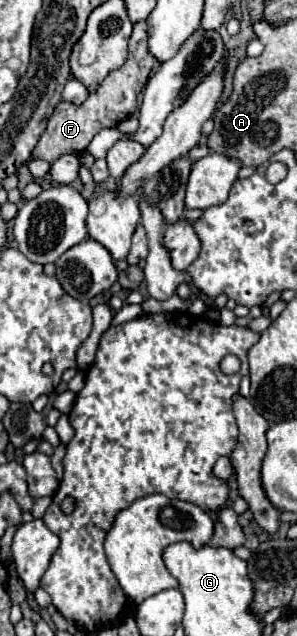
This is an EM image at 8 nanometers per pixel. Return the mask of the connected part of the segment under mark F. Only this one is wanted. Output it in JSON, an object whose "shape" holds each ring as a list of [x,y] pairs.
{"shape":[[[137,22],[133,26],[133,34],[129,38],[129,56],[125,60],[125,64],[117,70],[113,70],[95,92],[91,92],[87,96],[87,100],[83,104],[67,104],[67,102],[59,102],[55,108],[55,114],[49,118],[49,124],[37,144],[37,148],[33,150],[31,158],[25,162],[29,164],[35,158],[53,162],[63,154],[75,154],[79,156],[81,152],[87,150],[89,142],[93,140],[93,136],[101,130],[101,128],[111,128],[117,126],[119,122],[123,122],[125,118],[129,118],[139,104],[139,96],[153,72],[153,68],[157,66],[157,62],[153,60],[153,56],[149,54],[147,48],[147,24],[145,22]]]}

